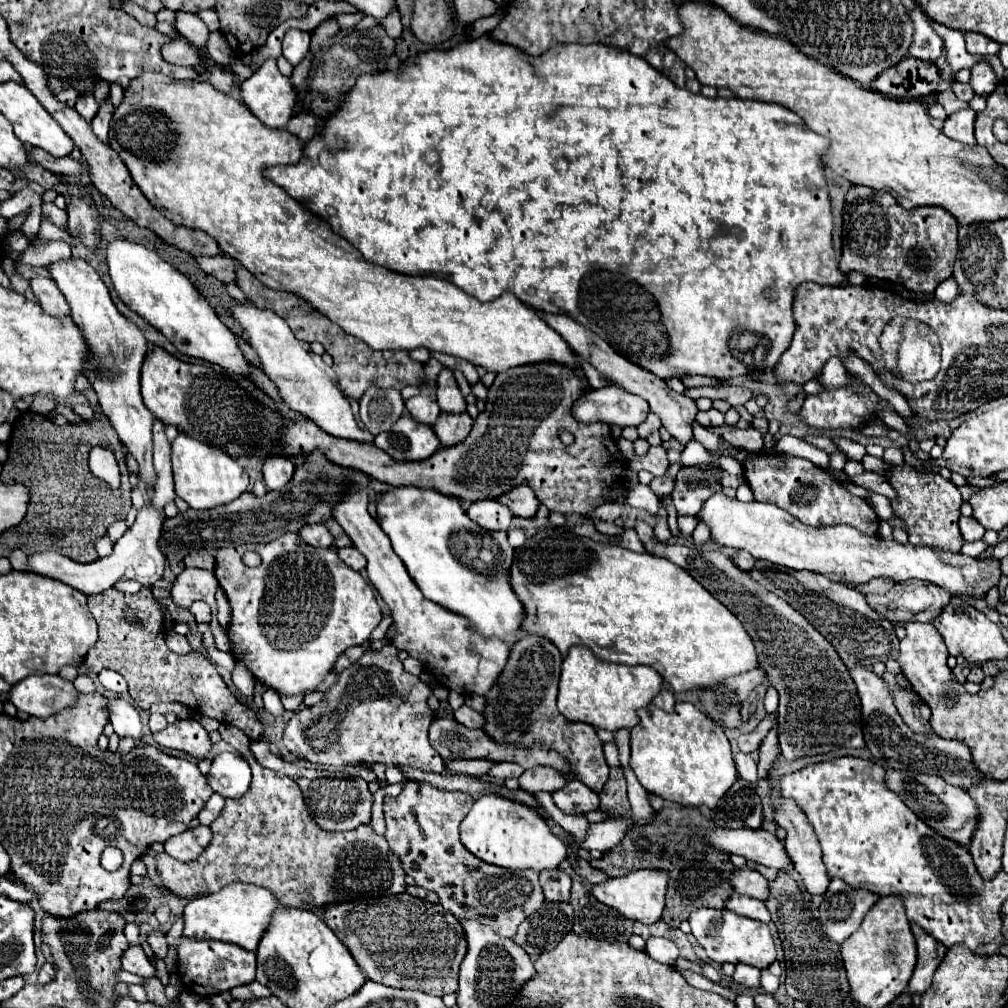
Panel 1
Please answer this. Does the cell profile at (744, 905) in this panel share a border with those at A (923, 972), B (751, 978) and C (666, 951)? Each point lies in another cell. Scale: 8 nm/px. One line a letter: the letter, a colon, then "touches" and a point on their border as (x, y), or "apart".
A: apart
B: apart
C: apart

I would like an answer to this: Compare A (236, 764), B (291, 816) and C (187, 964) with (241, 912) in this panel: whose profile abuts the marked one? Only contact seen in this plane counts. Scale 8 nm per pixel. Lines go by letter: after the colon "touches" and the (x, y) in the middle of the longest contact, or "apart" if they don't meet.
A: apart
B: touches (242, 882)
C: touches (219, 940)

